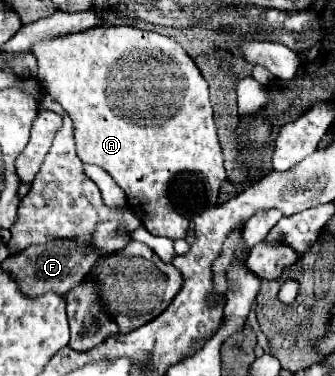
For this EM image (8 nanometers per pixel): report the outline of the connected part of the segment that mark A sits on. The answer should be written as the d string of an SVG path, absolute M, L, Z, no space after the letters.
M100 24L96 28L88 28L84 32L76 32L72 36L60 36L60 38L52 38L52 40L42 40L42 42L32 46L32 52L38 58L38 80L40 80L40 84L44 84L44 88L50 92L50 96L56 102L60 102L60 106L70 114L70 118L74 122L76 154L80 156L80 160L84 164L98 164L100 168L104 168L116 180L116 184L124 190L132 212L136 212L136 216L140 216L144 228L150 234L166 236L170 240L184 238L186 232L188 232L190 220L196 214L204 212L206 208L216 206L220 184L226 180L222 150L220 150L216 124L214 124L214 112L212 112L210 94L208 94L208 82L202 78L198 66L188 56L188 52L176 40L166 38L162 34L144 32L144 30L138 30L138 28L132 28L132 26L106 26L106 24L104 26Z

